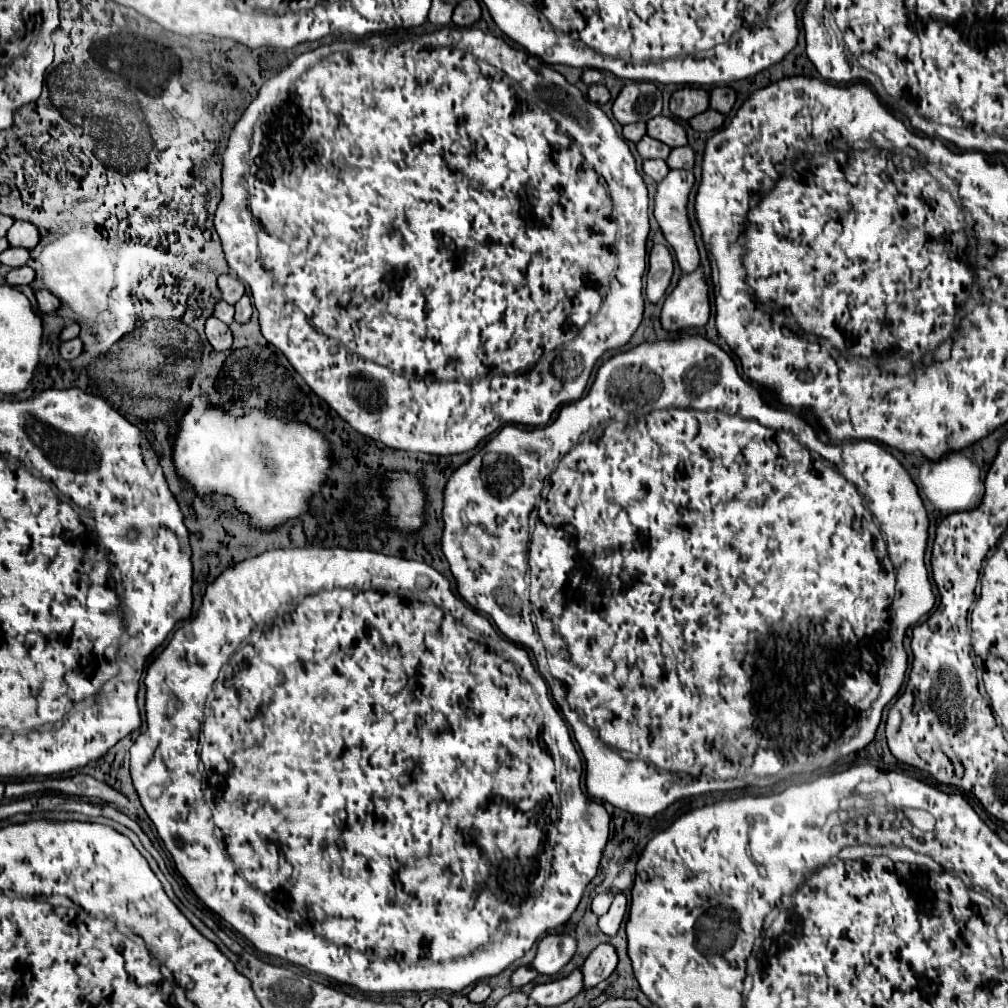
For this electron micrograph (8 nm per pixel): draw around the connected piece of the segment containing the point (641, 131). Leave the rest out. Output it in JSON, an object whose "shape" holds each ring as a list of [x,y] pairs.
{"shape":[[[644,123],[624,125],[622,135],[624,135],[624,139],[628,139],[628,141],[632,141],[632,143],[638,143],[638,141],[640,141],[640,139],[646,135],[646,125],[644,125]]]}

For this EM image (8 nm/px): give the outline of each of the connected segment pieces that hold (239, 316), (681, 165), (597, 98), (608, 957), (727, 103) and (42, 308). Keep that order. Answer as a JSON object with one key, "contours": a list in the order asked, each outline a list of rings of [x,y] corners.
{"contours":[[[[244,295],[244,297],[242,297],[234,307],[236,307],[234,321],[238,321],[238,323],[246,323],[246,321],[250,319],[250,315],[252,315],[252,303],[250,303],[248,295]]],[[[688,145],[672,149],[668,159],[666,159],[666,165],[670,169],[692,169],[692,165],[694,165],[694,151]]],[[[590,85],[588,89],[588,99],[592,103],[598,103],[598,105],[604,105],[608,99],[610,99],[610,93],[604,85]]],[[[598,945],[582,965],[584,987],[596,987],[600,981],[610,977],[618,965],[618,955],[612,945]]],[[[712,87],[710,89],[710,107],[728,115],[736,101],[736,93],[730,87]]],[[[42,289],[36,291],[36,301],[38,301],[38,311],[40,313],[54,313],[60,307],[60,299],[54,297],[50,291]]]]}

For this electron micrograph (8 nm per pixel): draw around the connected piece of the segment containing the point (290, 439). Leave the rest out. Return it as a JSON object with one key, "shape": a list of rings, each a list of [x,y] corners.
{"shape":[[[196,397],[194,403],[190,405],[190,409],[182,415],[182,421],[180,421],[180,431],[178,431],[176,443],[174,443],[174,465],[176,465],[178,475],[182,479],[186,479],[196,489],[196,493],[200,493],[202,497],[212,495],[212,493],[222,493],[226,497],[232,497],[236,501],[236,507],[250,515],[250,525],[254,529],[266,531],[266,529],[274,529],[274,527],[282,525],[288,519],[294,519],[294,517],[300,517],[302,513],[306,513],[312,493],[316,489],[320,489],[320,485],[324,485],[324,481],[328,477],[328,467],[332,465],[332,457],[330,457],[330,445],[326,445],[324,435],[320,431],[316,431],[316,429],[306,429],[306,425],[296,425],[296,423],[290,423],[290,421],[282,421],[282,419],[278,419],[274,415],[268,415],[266,411],[244,413],[244,409],[238,409],[238,411],[232,411],[232,413],[222,413],[220,409],[210,407],[204,397]]]}

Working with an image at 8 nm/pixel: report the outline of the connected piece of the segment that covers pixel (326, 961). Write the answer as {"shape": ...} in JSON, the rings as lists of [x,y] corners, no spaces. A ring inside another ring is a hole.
{"shape":[[[290,547],[290,549],[272,549],[264,551],[262,555],[244,559],[228,569],[224,569],[208,587],[202,597],[200,611],[194,619],[186,621],[176,633],[172,635],[168,647],[154,659],[146,673],[146,719],[148,727],[140,737],[134,741],[130,749],[130,773],[134,781],[134,789],[140,797],[144,811],[148,813],[150,821],[156,825],[164,847],[170,851],[176,871],[184,877],[186,883],[196,893],[196,897],[214,913],[218,913],[224,921],[228,921],[240,935],[244,935],[258,951],[266,955],[274,955],[286,959],[290,963],[302,965],[314,973],[332,977],[340,983],[354,985],[364,993],[404,993],[404,991],[452,991],[458,993],[468,985],[494,977],[510,967],[516,959],[524,957],[524,953],[536,943],[540,935],[554,931],[556,927],[570,921],[572,913],[576,911],[586,885],[594,879],[604,845],[608,841],[610,831],[610,815],[606,809],[588,799],[580,789],[580,773],[582,761],[580,755],[570,743],[570,731],[566,721],[562,719],[558,707],[552,703],[550,691],[542,675],[534,669],[530,655],[524,647],[502,637],[492,623],[482,617],[482,613],[474,611],[466,601],[458,599],[450,583],[444,575],[432,569],[426,563],[408,561],[402,557],[382,555],[376,551],[358,551],[358,549],[326,549],[326,547]],[[422,577],[430,583],[428,587],[422,585]]]}

